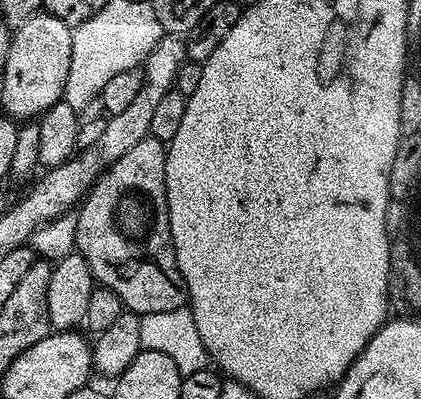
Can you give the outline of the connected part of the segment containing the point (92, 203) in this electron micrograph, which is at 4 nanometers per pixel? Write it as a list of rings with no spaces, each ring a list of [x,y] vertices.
[[[149,137],[138,141],[138,145],[134,145],[134,149],[130,149],[130,153],[122,153],[122,157],[118,157],[118,161],[111,163],[111,165],[104,170],[104,174],[93,183],[78,207],[78,214],[76,215],[75,250],[83,255],[84,260],[90,265],[93,280],[95,280],[97,284],[109,287],[114,293],[118,293],[118,297],[124,301],[125,308],[127,308],[129,312],[139,316],[149,315],[155,311],[178,309],[188,303],[188,290],[184,284],[182,273],[178,269],[178,261],[176,260],[174,245],[172,244],[172,234],[170,233],[168,198],[166,197],[166,147],[163,142],[159,143],[155,137]]]

